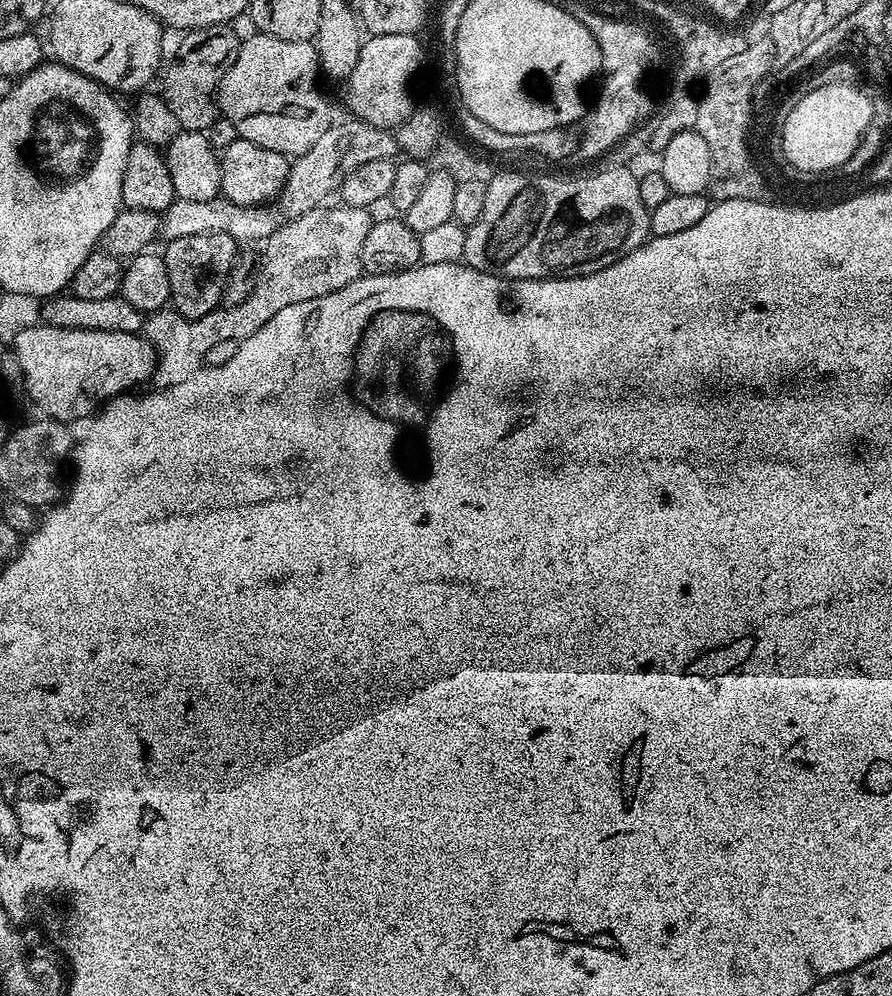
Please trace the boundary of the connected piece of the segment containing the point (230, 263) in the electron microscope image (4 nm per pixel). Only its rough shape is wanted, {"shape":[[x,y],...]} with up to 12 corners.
{"shape":[[230,234],[163,246],[171,307],[201,320],[221,307],[235,264]]}

